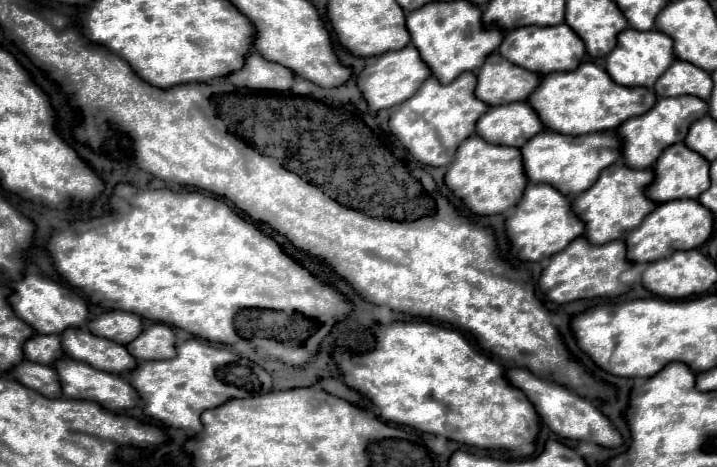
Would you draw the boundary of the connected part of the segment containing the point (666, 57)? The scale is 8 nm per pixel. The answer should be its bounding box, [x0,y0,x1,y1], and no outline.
[605,27,675,89]

